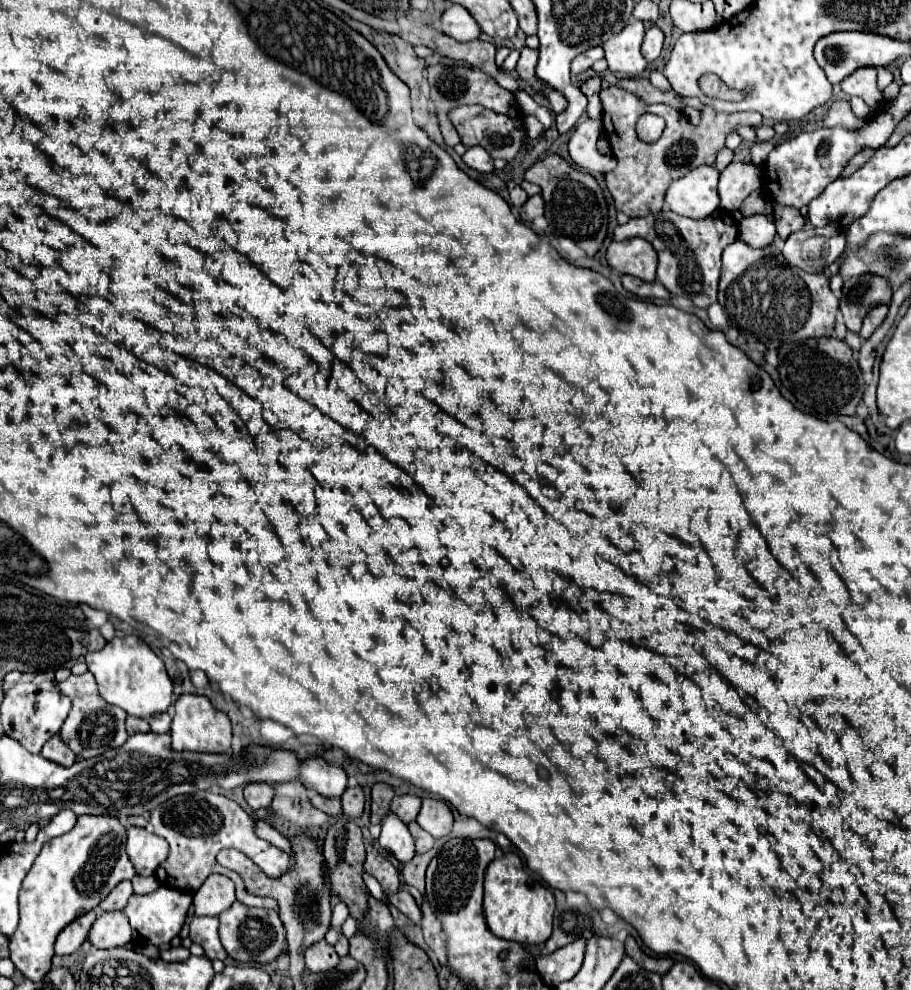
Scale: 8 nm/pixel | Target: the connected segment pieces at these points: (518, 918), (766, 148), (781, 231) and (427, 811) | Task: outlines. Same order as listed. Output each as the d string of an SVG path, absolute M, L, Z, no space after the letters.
M509 852L495 858L485 870L485 900L483 912L489 930L505 940L519 944L543 944L551 936L551 920L555 912L555 898L549 888L535 882L523 868L517 854Z
M759 142L759 144L753 144L751 146L751 164L755 166L763 166L765 164L765 158L767 154L773 150L773 142Z
M779 206L775 208L775 226L777 226L777 234L781 240L785 240L789 234L801 230L805 224L805 218L801 216L801 212L793 206Z
M423 798L423 806L417 816L417 824L421 824L423 830L429 832L433 838L443 838L453 828L453 812L443 800Z

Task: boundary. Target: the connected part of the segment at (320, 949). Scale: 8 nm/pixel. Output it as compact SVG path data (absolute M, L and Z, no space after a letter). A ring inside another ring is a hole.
M325 940L315 942L315 946L305 950L305 966L311 972L323 972L323 970L331 970L331 966L339 962L339 956L335 952L333 946L329 946Z

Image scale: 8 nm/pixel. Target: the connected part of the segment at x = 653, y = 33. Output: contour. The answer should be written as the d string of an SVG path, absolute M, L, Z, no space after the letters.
M649 28L645 34L645 40L643 40L643 48L641 48L645 60L649 64L655 62L661 54L661 48L663 48L663 32L659 28Z

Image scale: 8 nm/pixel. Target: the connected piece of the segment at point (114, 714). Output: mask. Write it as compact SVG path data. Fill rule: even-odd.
M85 672L81 676L75 676L71 674L65 682L59 684L59 690L61 694L69 696L71 698L71 712L69 716L65 718L63 726L61 726L61 740L81 758L93 758L93 756L99 756L103 754L105 750L111 750L111 748L119 748L127 738L127 730L125 730L125 720L127 720L127 714L125 710L113 706L113 704L107 704L99 692L97 692L97 684L95 684L95 678L91 672Z

